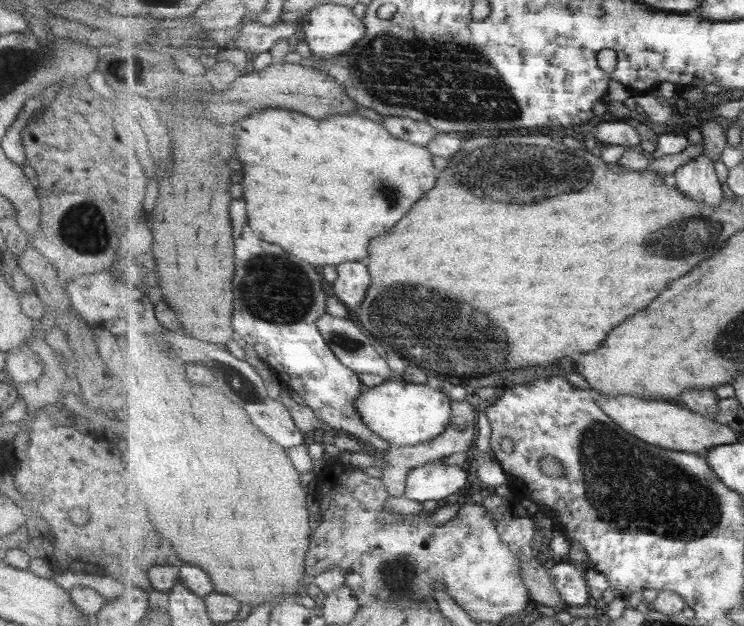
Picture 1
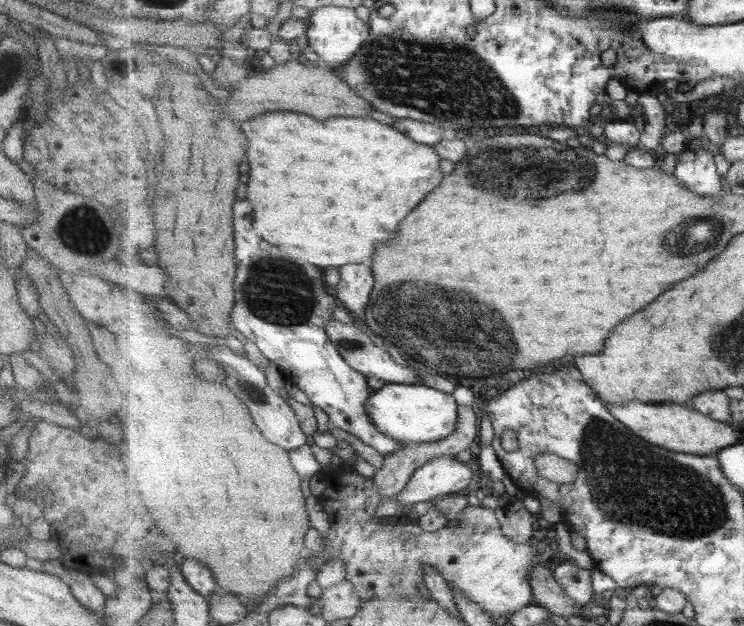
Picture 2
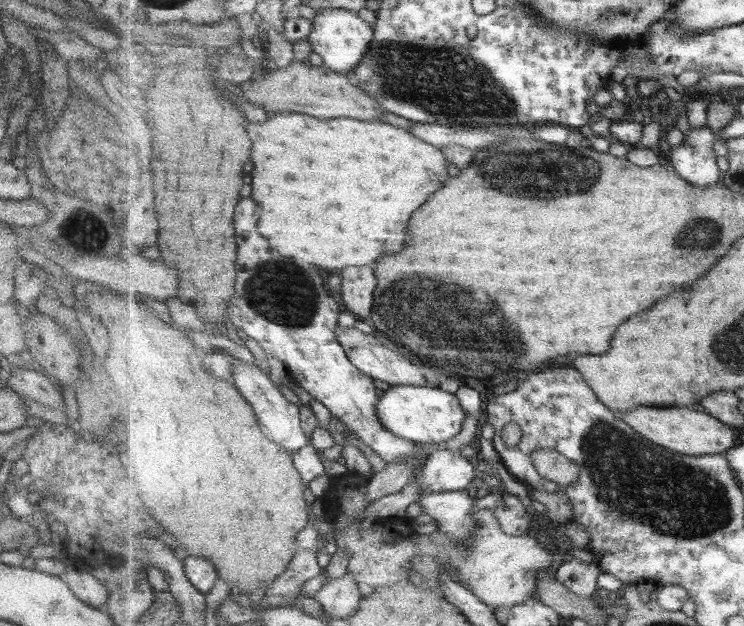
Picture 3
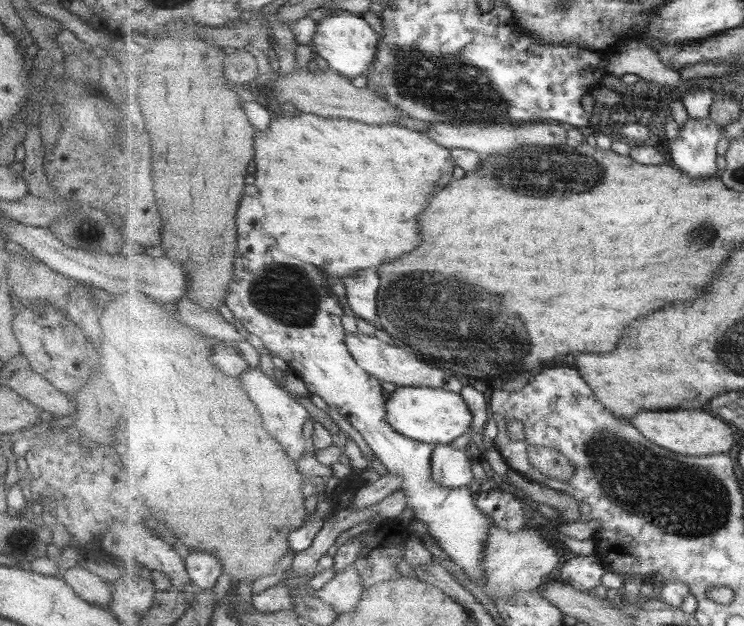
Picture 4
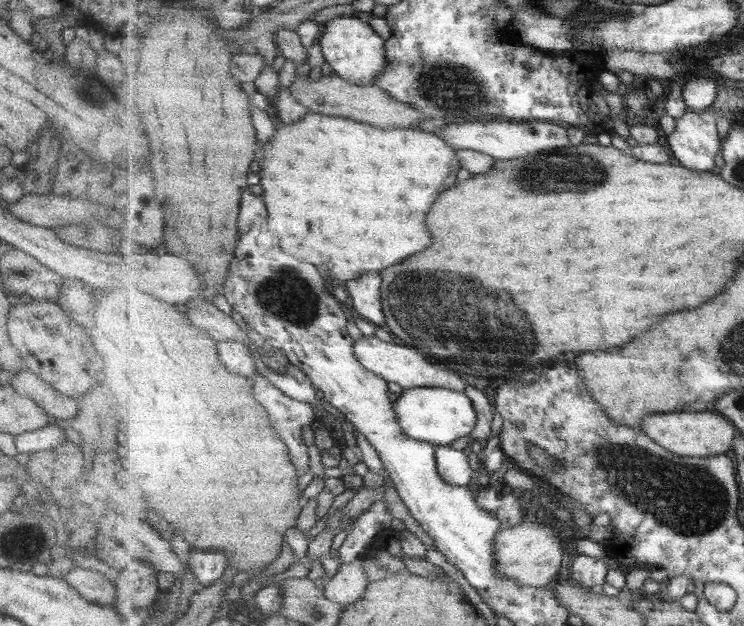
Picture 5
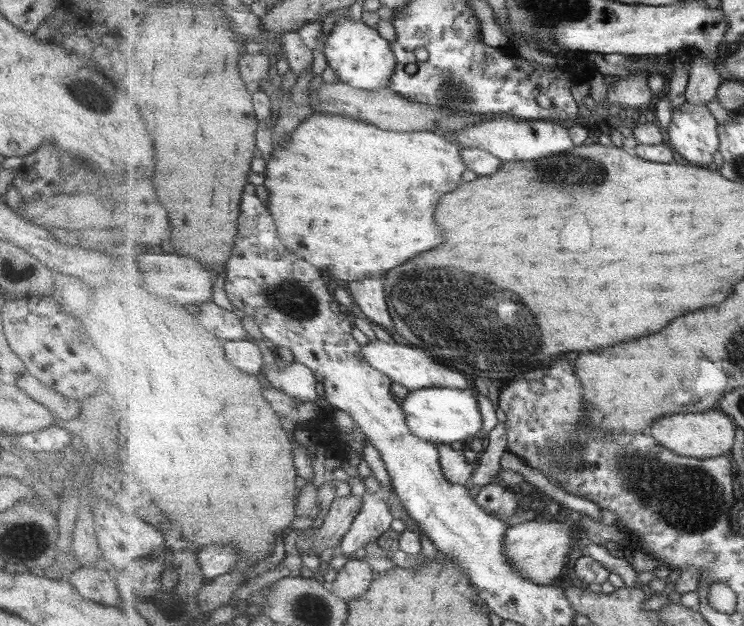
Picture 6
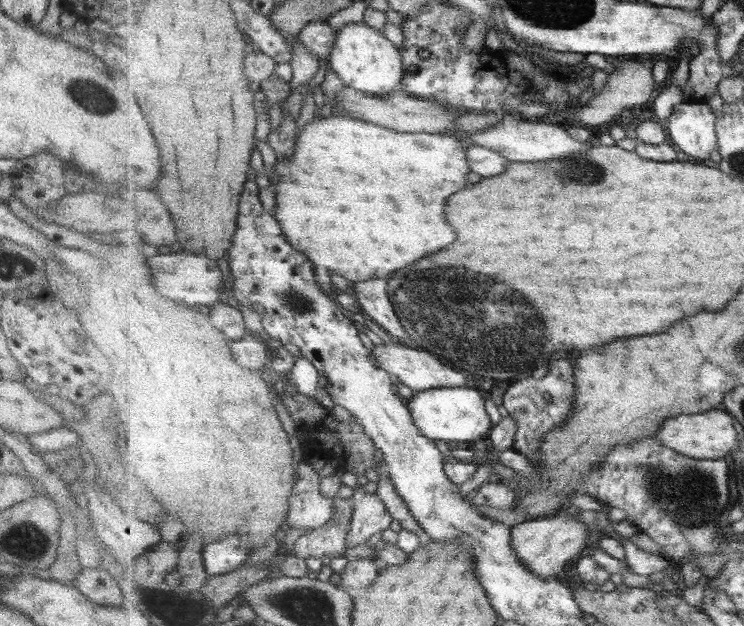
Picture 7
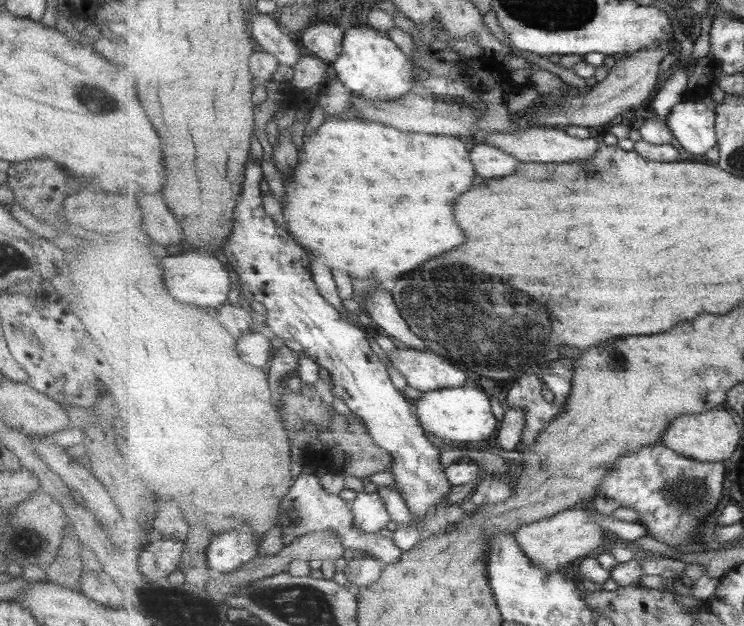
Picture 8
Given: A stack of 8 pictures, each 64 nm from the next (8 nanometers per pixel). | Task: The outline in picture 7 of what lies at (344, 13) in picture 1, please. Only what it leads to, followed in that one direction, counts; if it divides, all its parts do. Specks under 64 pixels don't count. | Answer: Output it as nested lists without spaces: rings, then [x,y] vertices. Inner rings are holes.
[[[365,22],[347,24],[337,32],[337,44],[331,50],[328,68],[337,72],[345,86],[356,88],[368,96],[384,96],[401,89],[405,72],[400,48],[387,40],[382,31]]]

